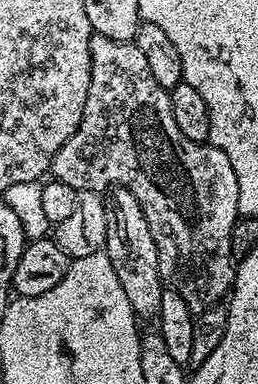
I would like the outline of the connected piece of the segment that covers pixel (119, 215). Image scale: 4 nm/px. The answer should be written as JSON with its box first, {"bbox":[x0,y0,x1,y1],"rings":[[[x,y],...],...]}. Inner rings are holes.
{"bbox":[104,187,164,317],"rings":[[[111,187],[106,213],[108,234],[104,251],[108,262],[112,262],[112,270],[116,270],[116,278],[120,278],[120,290],[124,290],[124,295],[128,297],[135,317],[157,317],[164,285],[158,273],[156,242],[152,238],[152,230],[148,230],[148,218],[144,218],[144,210],[140,210],[140,202],[136,202],[136,194],[127,188]]]}

